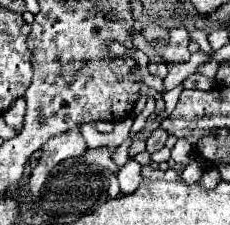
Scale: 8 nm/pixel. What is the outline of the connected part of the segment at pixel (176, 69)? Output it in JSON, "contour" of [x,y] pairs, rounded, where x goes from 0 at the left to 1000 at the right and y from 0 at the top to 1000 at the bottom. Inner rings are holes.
{"contour":[[[870,227],[870,236],[843,236],[817,280],[730,289],[730,333],[722,333],[722,351],[713,351],[713,404],[704,404],[704,413],[739,404],[739,396],[757,396],[757,387],[774,387],[774,378],[791,378],[791,360],[800,360],[817,333],[852,324],[861,289],[887,280],[887,271],[904,271],[904,262],[913,262],[913,253],[904,253],[887,227]]]}

